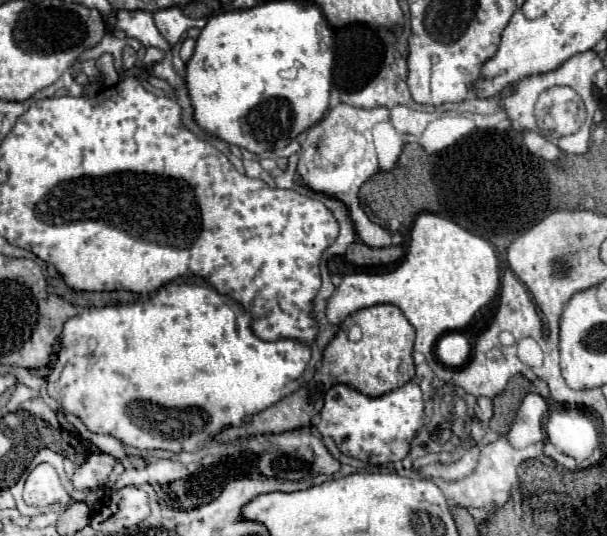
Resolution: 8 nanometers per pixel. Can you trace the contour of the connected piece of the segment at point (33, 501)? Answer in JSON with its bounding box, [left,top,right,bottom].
[23,463,71,507]

